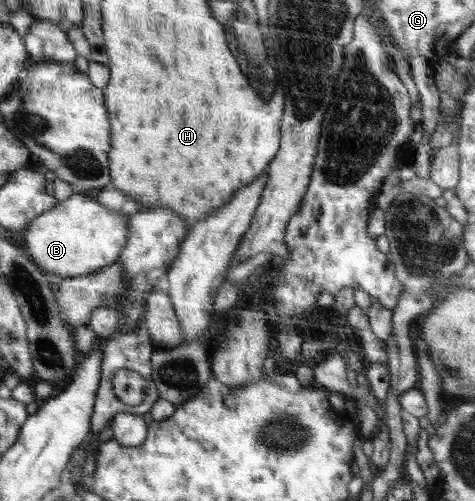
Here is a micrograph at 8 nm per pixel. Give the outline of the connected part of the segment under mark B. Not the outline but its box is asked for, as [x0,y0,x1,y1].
[17,194,127,278]

